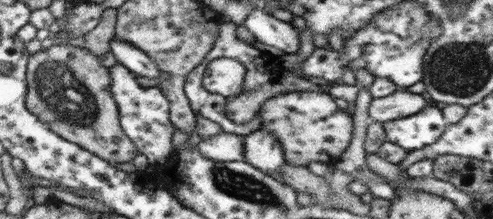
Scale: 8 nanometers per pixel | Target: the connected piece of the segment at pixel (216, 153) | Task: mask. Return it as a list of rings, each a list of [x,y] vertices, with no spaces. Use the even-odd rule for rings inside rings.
[[[217,133],[198,144],[199,153],[211,161],[241,161],[245,159],[243,137],[233,133]]]

